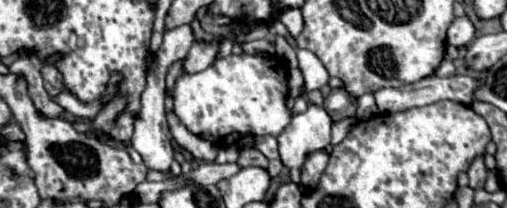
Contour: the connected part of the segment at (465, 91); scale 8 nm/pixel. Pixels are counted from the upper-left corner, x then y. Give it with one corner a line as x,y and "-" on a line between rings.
429,75
419,83
403,85
397,89
379,89
375,91
375,101
381,113
399,113
411,107
423,107
443,99
469,105
473,101
471,99
473,89
475,89
475,77

